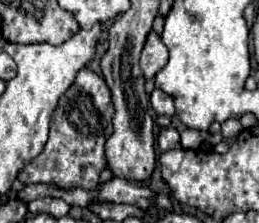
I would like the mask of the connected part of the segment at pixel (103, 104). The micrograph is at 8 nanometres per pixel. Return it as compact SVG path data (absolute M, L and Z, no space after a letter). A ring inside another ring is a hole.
M82 69L54 109L50 119L50 137L44 151L22 167L18 181L24 185L54 183L62 189L94 189L100 183L102 169L108 167L104 157L104 143L112 133L112 115L114 107L106 81L92 69Z

